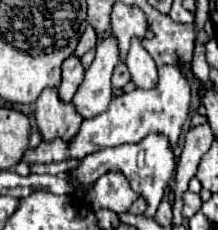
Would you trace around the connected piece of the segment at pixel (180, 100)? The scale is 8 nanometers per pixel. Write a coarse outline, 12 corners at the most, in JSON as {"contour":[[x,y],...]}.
{"contour":[[172,65],[148,91],[114,97],[72,143],[28,149],[32,163],[82,159],[150,133],[178,143],[190,77]]}

